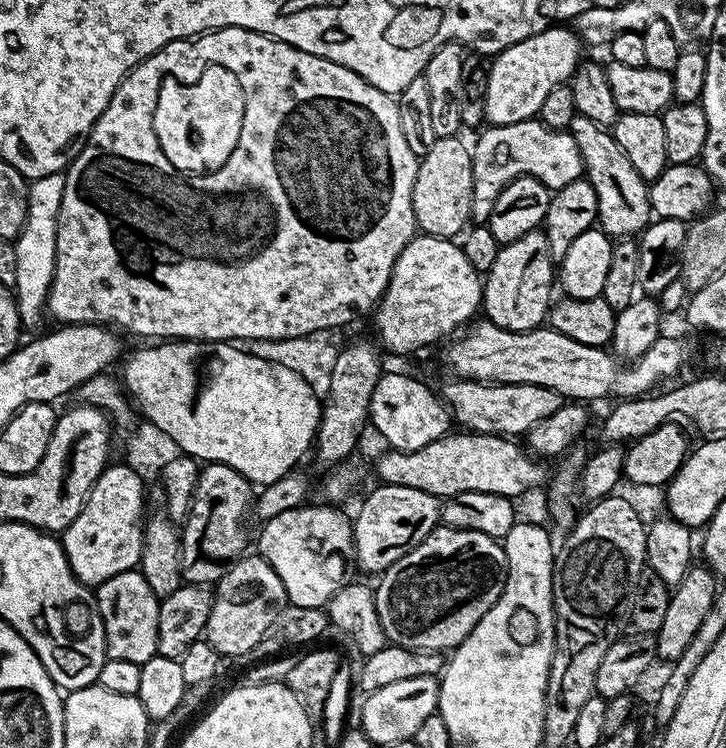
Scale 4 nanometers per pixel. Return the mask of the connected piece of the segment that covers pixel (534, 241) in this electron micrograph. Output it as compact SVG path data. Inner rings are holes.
M543 230L522 234L522 238L518 238L514 242L501 247L498 258L494 258L494 266L490 266L490 270L483 277L483 315L487 319L493 320L498 327L505 328L506 330L525 332L531 328L539 328L545 323L550 301L553 299L552 284L554 288L554 261L546 242L546 234Z

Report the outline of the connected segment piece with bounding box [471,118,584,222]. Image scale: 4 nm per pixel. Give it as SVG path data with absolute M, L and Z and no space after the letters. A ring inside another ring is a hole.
M538 118L488 126L480 134L476 144L471 145L474 176L473 221L487 221L498 194L502 194L502 190L506 190L506 186L520 176L538 178L538 182L542 182L550 190L570 186L570 182L584 176L584 163L578 150L578 142L574 142L567 130L547 128Z

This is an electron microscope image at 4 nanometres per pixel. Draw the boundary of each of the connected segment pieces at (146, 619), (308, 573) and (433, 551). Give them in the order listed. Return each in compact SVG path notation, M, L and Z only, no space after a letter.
M139 570L119 572L95 589L96 605L104 623L104 650L107 659L142 665L157 655L158 610L161 600L150 590Z
M311 504L282 510L282 514L263 521L258 552L276 571L278 578L282 578L289 604L324 608L349 579L348 560L350 564L354 556L353 521L346 513L339 512L336 506Z
M443 526L433 528L421 544L414 546L414 550L385 568L379 577L380 585L375 585L378 622L382 622L385 641L415 652L443 653L444 648L456 649L468 637L470 630L478 626L482 614L486 614L486 610L498 602L507 575L504 545L497 537L478 534L474 530Z

